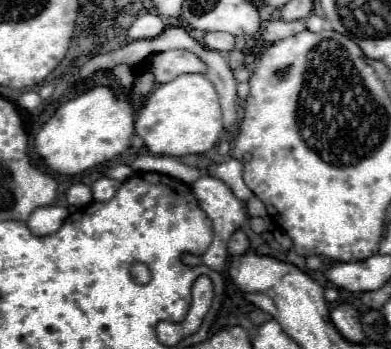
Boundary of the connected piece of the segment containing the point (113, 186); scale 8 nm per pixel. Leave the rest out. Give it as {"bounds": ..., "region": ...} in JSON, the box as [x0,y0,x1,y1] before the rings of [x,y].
{"bounds":[92,177,120,201],"region":[[[102,177],[102,179],[98,179],[98,181],[92,185],[94,199],[96,199],[96,201],[108,201],[108,199],[112,199],[112,195],[118,191],[118,187],[120,187],[120,181],[110,179],[110,177]]]}

